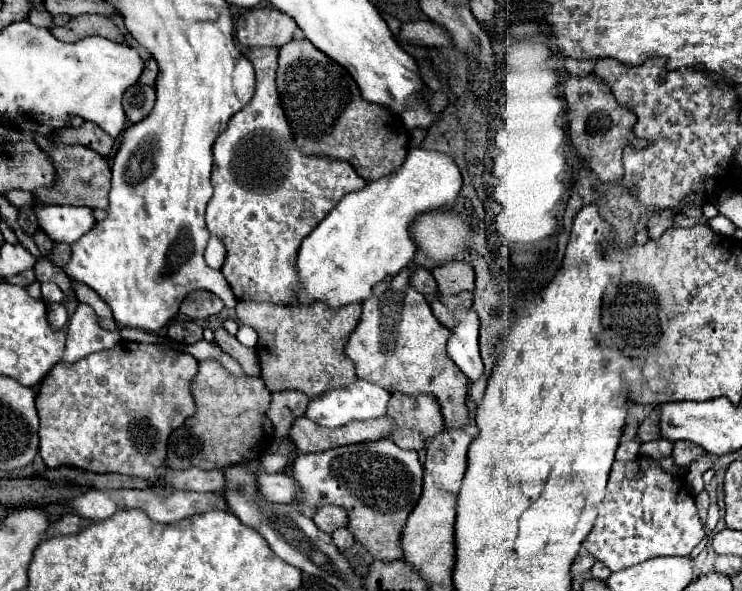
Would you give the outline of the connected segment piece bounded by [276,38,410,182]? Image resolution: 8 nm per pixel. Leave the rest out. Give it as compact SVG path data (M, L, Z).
M306 38L302 40L290 40L280 48L278 56L278 72L276 72L276 86L282 100L284 114L288 118L292 136L296 146L306 156L322 156L322 158L334 158L344 160L356 168L356 172L364 180L378 180L390 172L394 172L408 154L408 130L402 124L400 116L386 110L384 106L366 102L360 94L358 84L352 80L346 68L342 68L338 62L328 58L324 52L314 48Z

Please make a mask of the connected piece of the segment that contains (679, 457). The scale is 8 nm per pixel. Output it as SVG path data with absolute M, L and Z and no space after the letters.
M680 440L680 444L674 444L674 452L672 458L678 466L688 466L692 460L696 460L698 456L704 454L704 448L696 448L696 444L684 444L684 440Z

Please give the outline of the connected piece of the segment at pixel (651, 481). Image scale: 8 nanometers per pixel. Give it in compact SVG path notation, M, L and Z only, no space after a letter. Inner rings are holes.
M638 454L630 462L614 462L606 498L598 506L596 524L582 548L618 572L656 556L688 556L704 534L688 486L664 472L654 458Z

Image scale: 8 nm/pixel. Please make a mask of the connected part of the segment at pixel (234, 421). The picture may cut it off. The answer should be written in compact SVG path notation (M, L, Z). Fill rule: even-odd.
M204 360L200 362L200 370L192 382L192 396L196 402L196 412L180 428L176 428L168 440L168 468L186 470L190 466L198 466L202 470L220 470L242 460L256 460L272 444L274 428L266 416L270 390L262 378L234 376L218 362Z

